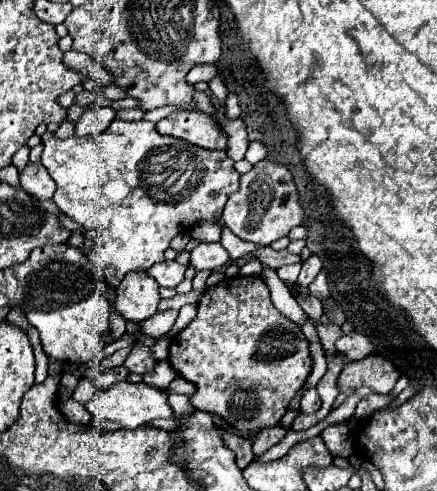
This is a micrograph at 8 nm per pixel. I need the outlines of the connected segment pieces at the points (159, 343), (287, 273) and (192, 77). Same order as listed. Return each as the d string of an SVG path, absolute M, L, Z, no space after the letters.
M164 335L164 337L156 337L156 345L152 345L152 347L150 347L152 357L154 357L156 361L164 361L164 359L168 357L170 341L172 341L172 339L170 339L168 335Z
M300 263L291 264L276 270L279 278L287 283L295 284L300 273L302 265Z
M194 65L194 67L190 69L190 73L188 73L186 79L188 79L190 85L194 85L194 83L198 83L198 81L210 81L216 73L218 73L218 71L216 71L214 65Z

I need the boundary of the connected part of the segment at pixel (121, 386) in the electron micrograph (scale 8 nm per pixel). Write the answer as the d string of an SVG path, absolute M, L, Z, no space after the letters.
M120 381L120 383L114 383L112 387L104 389L104 391L98 391L92 401L84 403L84 407L92 413L94 419L108 419L108 421L118 421L122 423L124 427L128 429L134 429L134 427L140 427L140 425L146 425L148 421L152 419L170 419L174 413L172 413L172 407L168 403L168 395L156 387L150 387L146 383L128 383L128 381Z

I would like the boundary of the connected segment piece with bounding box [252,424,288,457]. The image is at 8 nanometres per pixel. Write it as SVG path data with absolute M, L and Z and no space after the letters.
M280 424L276 425L276 427L258 431L258 435L254 435L254 439L252 439L252 451L254 451L254 455L262 457L274 445L274 439L270 436L284 436L287 432L288 430L281 427Z

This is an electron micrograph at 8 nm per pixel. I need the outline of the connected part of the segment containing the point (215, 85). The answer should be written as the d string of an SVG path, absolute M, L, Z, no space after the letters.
M216 75L216 77L214 77L210 83L208 83L208 87L210 87L210 91L212 91L214 99L216 99L216 101L222 105L222 109L225 109L225 102L228 91L224 81L222 81L222 79Z

